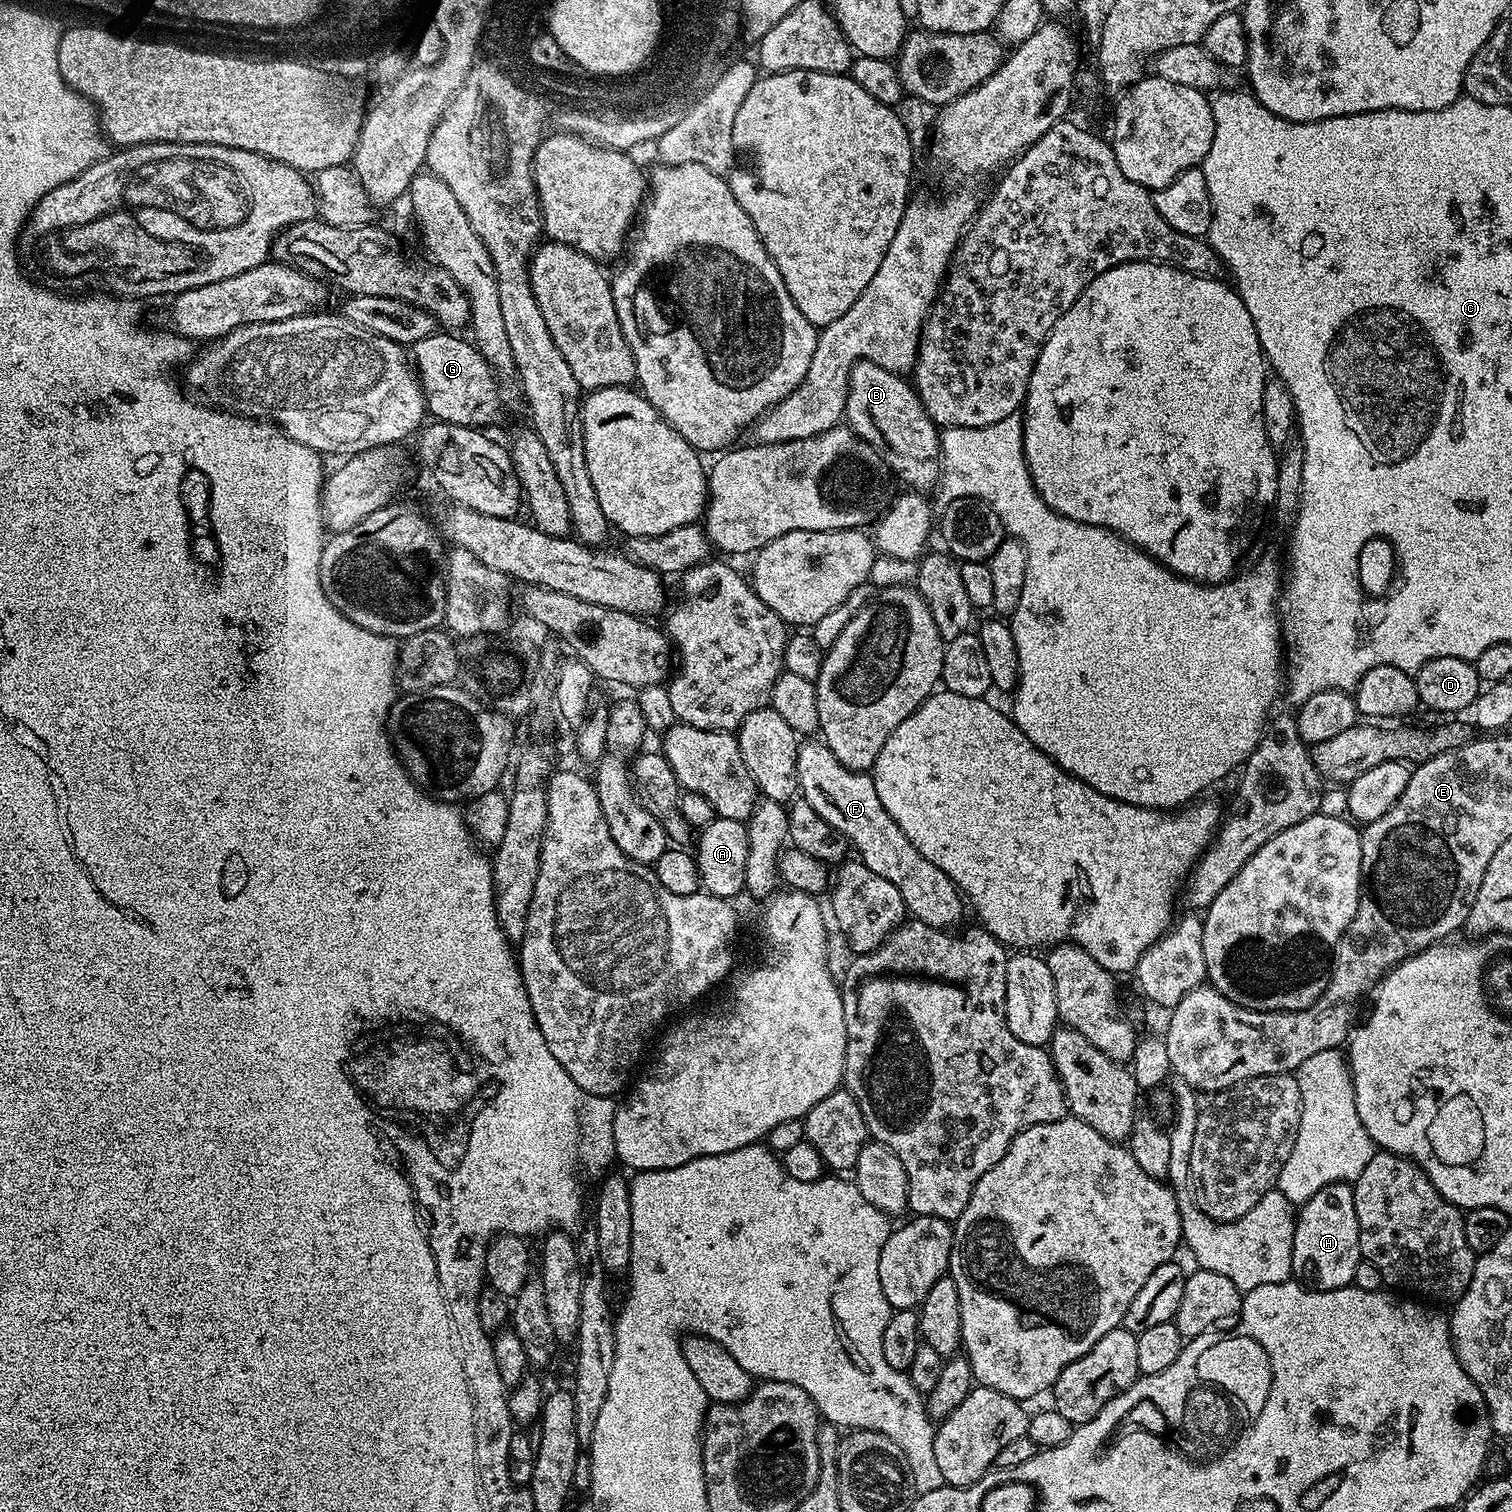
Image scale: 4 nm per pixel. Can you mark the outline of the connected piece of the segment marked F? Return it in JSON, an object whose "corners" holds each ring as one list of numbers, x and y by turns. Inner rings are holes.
{"corners":[[808,738,796,749,796,786,803,800,810,802,825,822,830,822,834,830,843,834,854,852,856,848,855,855,860,863,897,888,911,919,945,930,957,927,962,901,960,889,949,876,938,870,938,866,934,866,934,862,926,862,926,858,914,850,898,822,886,814,882,798,878,798,878,790,868,772,855,772,842,766,842,762,838,762,819,739]]}

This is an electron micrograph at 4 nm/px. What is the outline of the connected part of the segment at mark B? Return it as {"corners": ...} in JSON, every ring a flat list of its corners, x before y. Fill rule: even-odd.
{"corners":[[859,360,848,371,848,393,843,419,847,427,854,430,854,434,875,446,893,473,900,472,909,489,924,494,927,488,937,487,940,479,942,432,926,414,915,387,903,375,886,370,869,360]]}

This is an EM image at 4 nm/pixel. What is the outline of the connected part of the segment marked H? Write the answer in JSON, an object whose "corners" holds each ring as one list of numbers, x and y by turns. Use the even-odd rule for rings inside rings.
{"corners":[[1351,1183,1326,1186,1322,1190,1318,1190,1318,1194,1314,1194,1314,1198,1299,1205,1294,1230,1292,1271,1307,1287,1316,1288,1320,1292,1349,1287,1354,1278,1354,1270,1358,1270,1361,1259,1358,1214,1354,1214,1354,1194]]}

